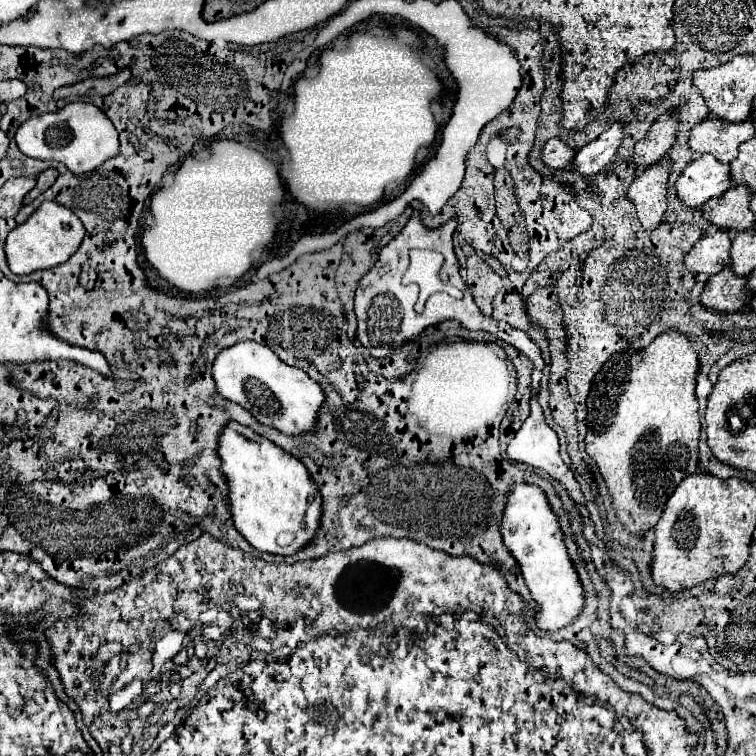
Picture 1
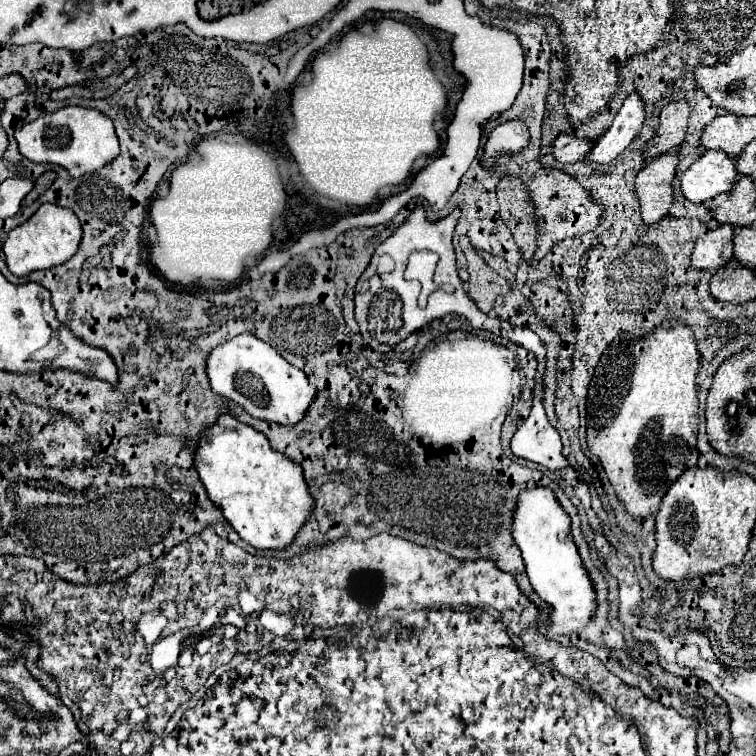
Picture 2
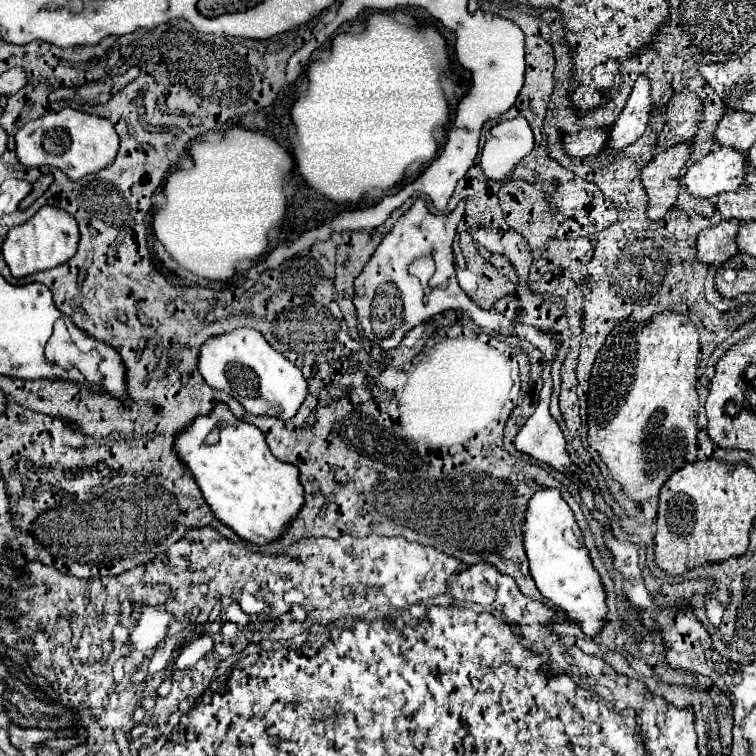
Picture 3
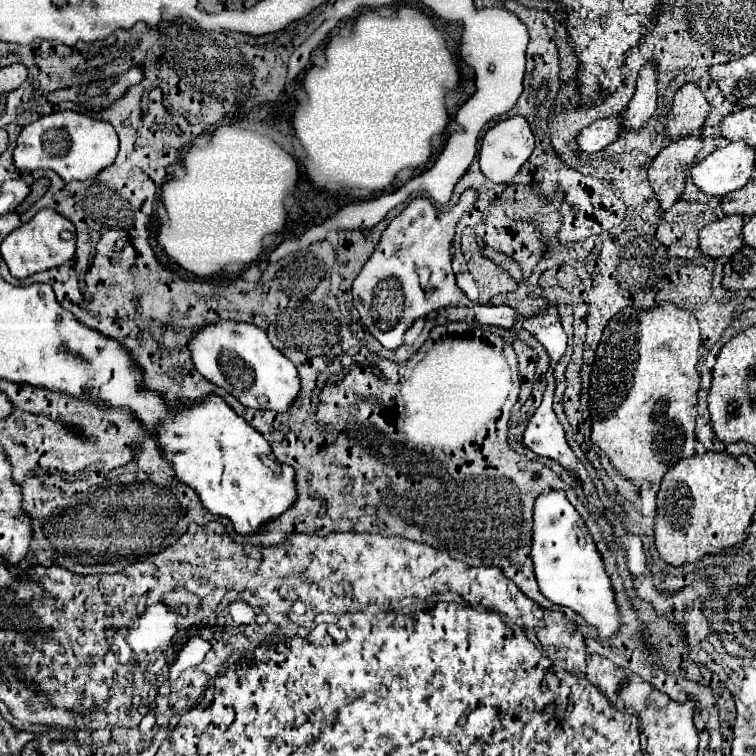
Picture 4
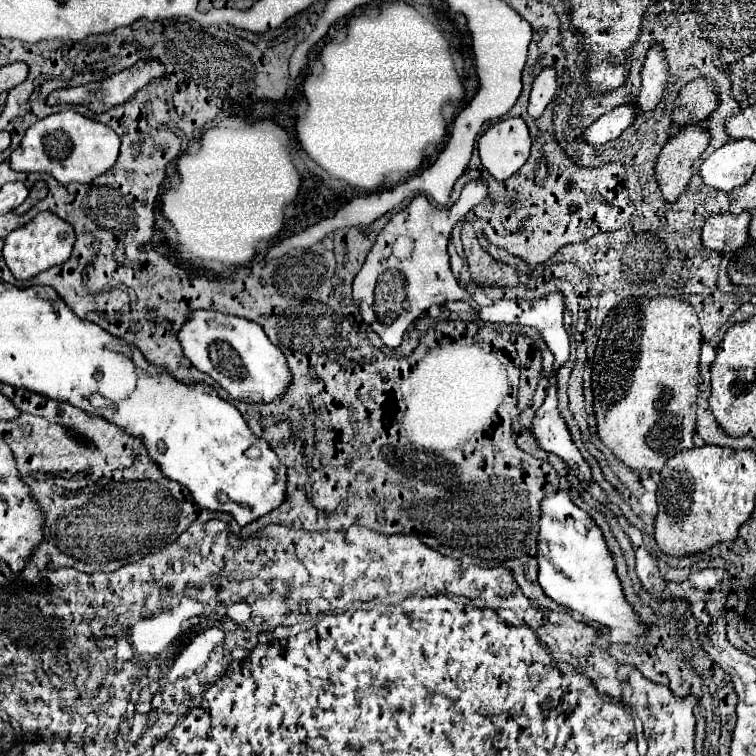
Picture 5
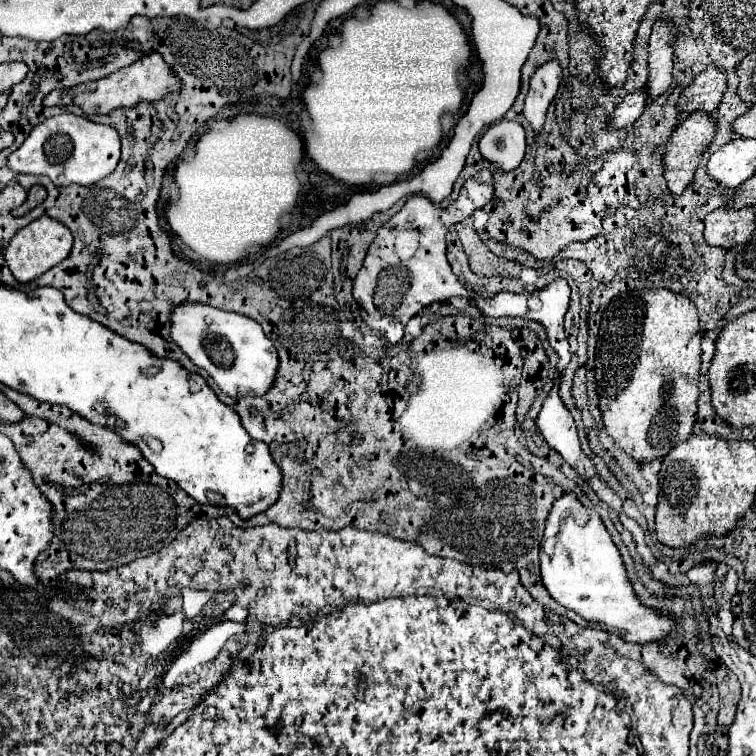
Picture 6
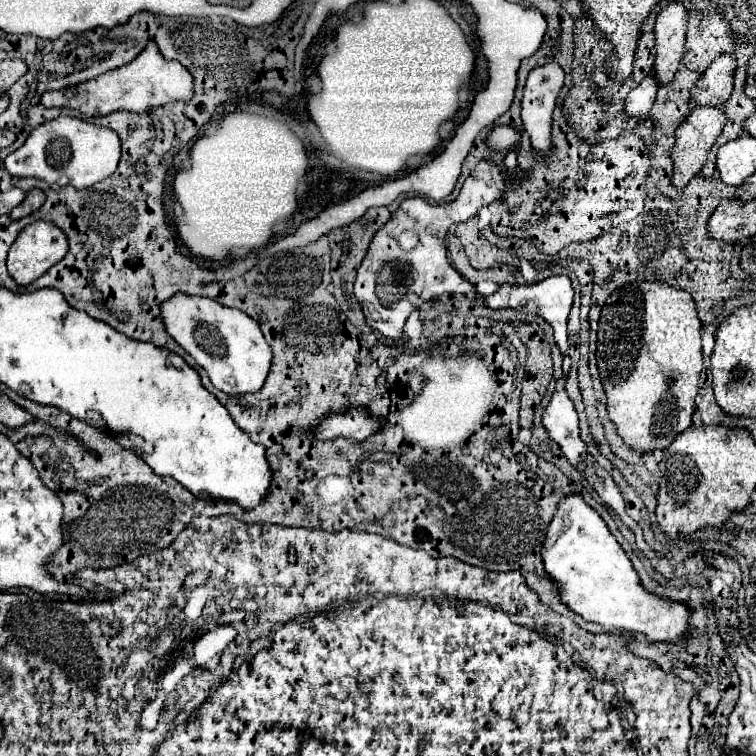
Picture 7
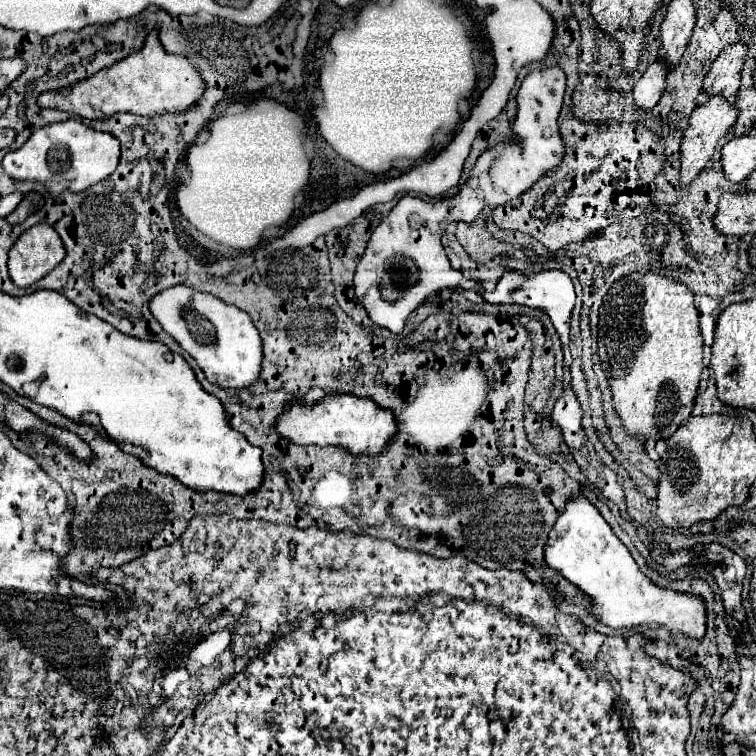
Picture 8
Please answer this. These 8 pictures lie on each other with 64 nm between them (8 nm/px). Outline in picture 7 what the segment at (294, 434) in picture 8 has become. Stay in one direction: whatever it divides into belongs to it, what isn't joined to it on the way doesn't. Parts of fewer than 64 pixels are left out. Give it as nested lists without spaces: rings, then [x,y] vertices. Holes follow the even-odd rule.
[[[352,408],[344,414],[330,414],[316,428],[316,438],[332,440],[338,436],[366,440],[380,430],[380,422],[372,420],[364,408]]]

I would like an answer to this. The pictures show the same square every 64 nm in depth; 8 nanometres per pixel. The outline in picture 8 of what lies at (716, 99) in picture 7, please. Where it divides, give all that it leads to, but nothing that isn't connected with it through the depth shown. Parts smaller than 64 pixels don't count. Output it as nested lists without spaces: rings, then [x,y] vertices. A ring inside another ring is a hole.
[[[732,44],[720,52],[720,56],[714,60],[712,68],[702,80],[702,90],[708,96],[724,96],[728,100],[738,92],[740,86],[740,70],[744,64],[746,46],[744,44]]]

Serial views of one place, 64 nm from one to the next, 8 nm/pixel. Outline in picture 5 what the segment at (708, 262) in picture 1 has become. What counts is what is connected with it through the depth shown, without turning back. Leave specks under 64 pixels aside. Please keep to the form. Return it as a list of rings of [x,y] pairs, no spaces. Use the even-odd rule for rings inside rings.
[[[750,212],[742,214],[716,214],[710,216],[702,226],[702,244],[708,250],[716,250],[720,254],[738,250],[748,240],[748,220]]]

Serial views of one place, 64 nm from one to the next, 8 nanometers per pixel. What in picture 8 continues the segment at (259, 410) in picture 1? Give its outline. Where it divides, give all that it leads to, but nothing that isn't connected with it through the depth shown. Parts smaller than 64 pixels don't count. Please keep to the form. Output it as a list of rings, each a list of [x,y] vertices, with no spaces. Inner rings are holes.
[[[172,286],[150,302],[154,318],[202,368],[208,382],[220,388],[250,388],[260,378],[264,360],[262,340],[252,318],[212,294],[196,292],[188,286]]]

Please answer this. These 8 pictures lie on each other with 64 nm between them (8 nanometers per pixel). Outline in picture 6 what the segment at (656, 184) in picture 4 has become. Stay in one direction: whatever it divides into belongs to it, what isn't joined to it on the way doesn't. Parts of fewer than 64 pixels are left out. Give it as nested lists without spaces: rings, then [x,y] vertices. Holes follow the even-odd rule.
[[[694,112],[688,118],[680,120],[680,124],[676,126],[676,130],[672,132],[668,144],[666,144],[666,152],[662,156],[664,162],[664,178],[666,178],[666,186],[670,190],[672,196],[680,196],[686,186],[692,182],[696,166],[702,160],[702,154],[706,152],[706,148],[710,146],[712,138],[714,138],[714,118],[710,118],[704,112]]]

